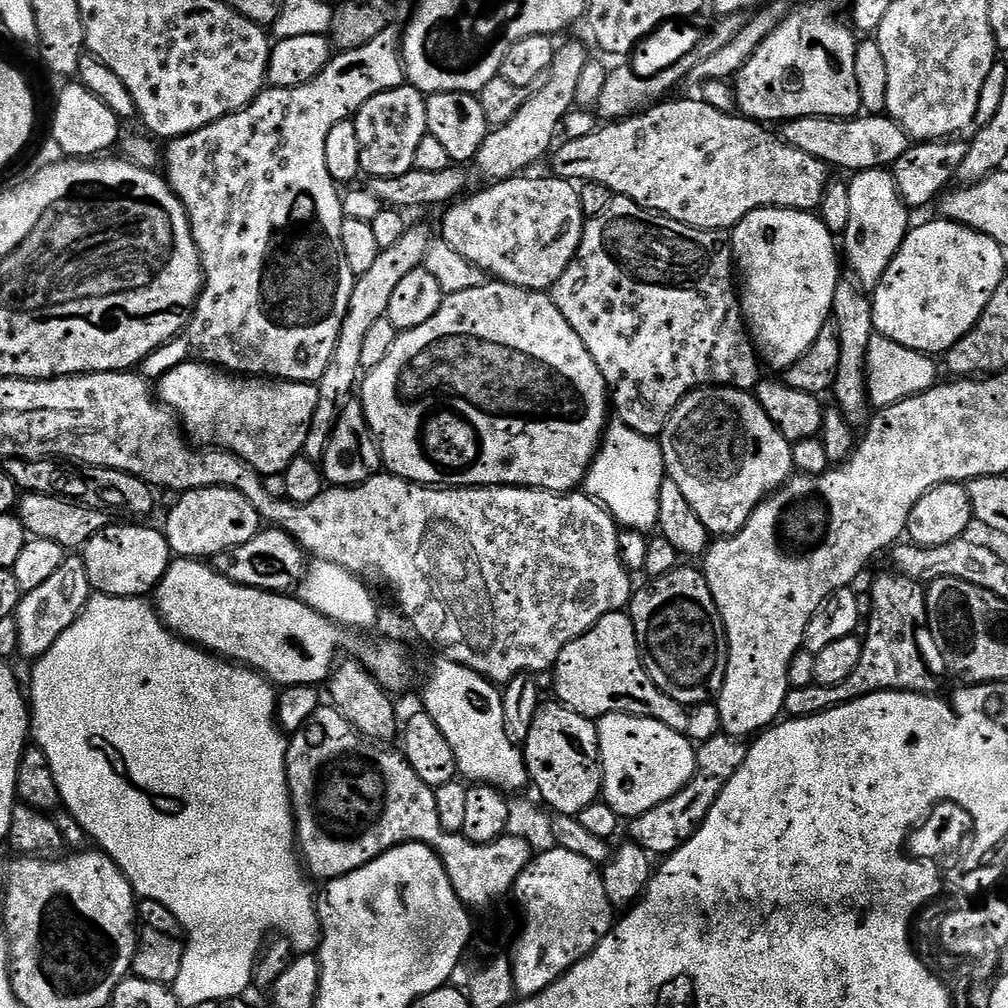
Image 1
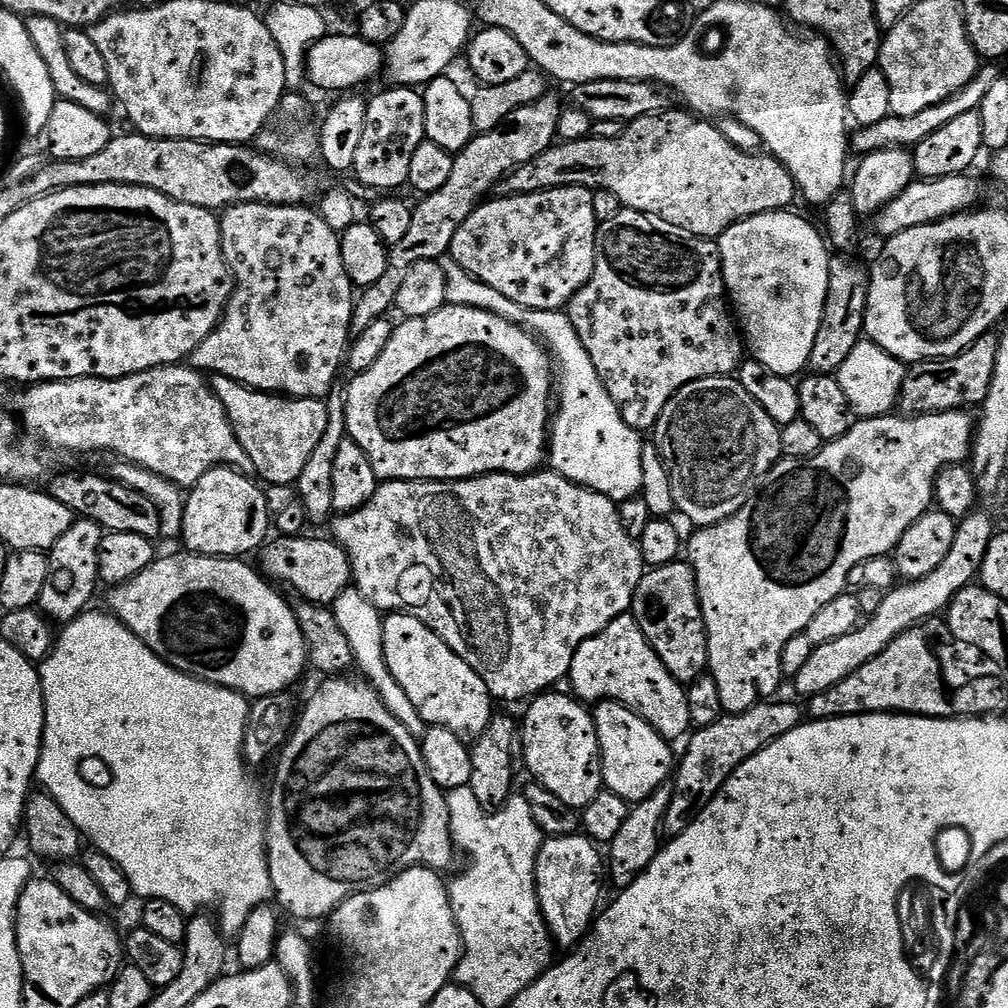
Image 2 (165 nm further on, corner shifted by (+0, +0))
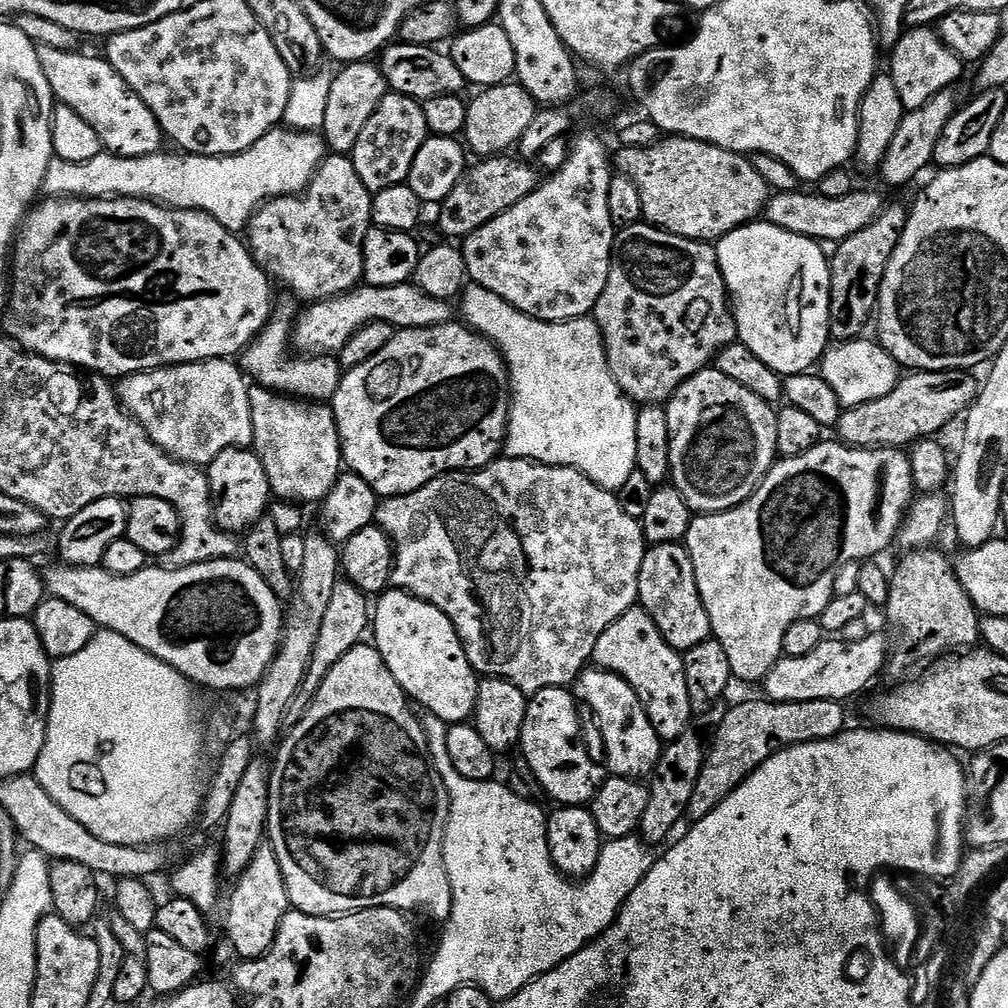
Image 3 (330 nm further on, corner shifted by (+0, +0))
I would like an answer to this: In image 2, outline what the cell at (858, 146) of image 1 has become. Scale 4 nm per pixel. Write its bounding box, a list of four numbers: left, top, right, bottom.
[850,65,1000,156]

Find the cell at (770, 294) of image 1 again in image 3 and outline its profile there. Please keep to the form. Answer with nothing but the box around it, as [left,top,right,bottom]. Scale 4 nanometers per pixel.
[714,222,832,377]

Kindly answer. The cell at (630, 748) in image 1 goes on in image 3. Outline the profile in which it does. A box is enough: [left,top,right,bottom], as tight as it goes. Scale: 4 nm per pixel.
[574,666,662,781]

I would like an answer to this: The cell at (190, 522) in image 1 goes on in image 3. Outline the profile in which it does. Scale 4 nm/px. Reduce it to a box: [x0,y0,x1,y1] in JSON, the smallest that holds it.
[207,448,273,534]

